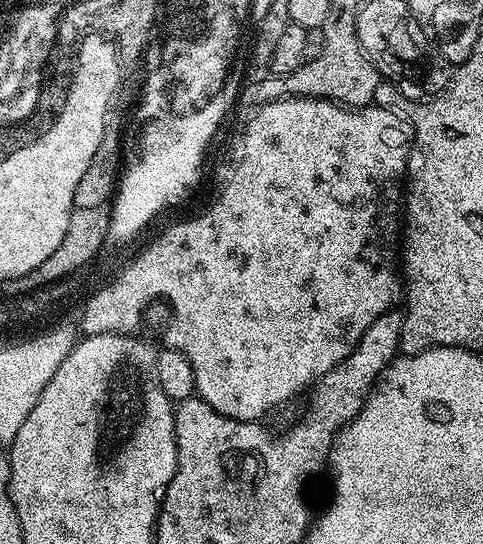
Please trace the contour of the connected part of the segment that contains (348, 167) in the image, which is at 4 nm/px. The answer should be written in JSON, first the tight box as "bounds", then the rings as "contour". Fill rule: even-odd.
{"bounds":[87,97,414,423],"contour":[[[285,97],[265,103],[255,114],[244,131],[244,144],[240,147],[240,157],[235,160],[234,175],[220,188],[212,208],[203,214],[204,219],[168,232],[124,275],[120,283],[97,295],[97,300],[93,300],[88,307],[87,314],[88,336],[97,335],[99,331],[135,332],[137,311],[147,295],[163,292],[171,296],[174,313],[167,320],[163,346],[182,353],[186,361],[190,361],[196,384],[220,383],[220,399],[211,400],[212,408],[243,423],[263,420],[263,415],[290,402],[299,391],[307,392],[316,380],[330,373],[330,369],[344,362],[346,356],[356,350],[366,329],[370,329],[370,325],[374,325],[382,313],[397,306],[396,294],[402,291],[402,279],[398,274],[398,252],[402,247],[402,187],[396,182],[405,178],[408,153],[414,138],[412,124],[407,118],[399,119],[395,110],[375,105],[349,109],[330,99]]]}

